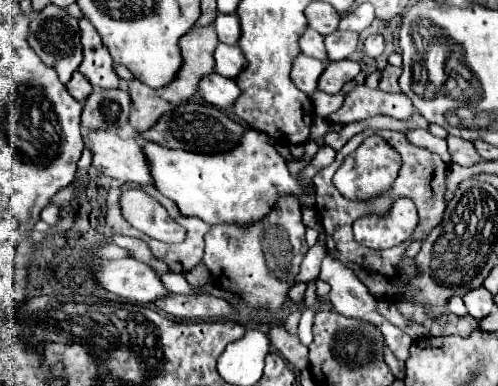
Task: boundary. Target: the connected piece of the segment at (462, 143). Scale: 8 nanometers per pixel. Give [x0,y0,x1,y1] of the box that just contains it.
[446,135,482,167]

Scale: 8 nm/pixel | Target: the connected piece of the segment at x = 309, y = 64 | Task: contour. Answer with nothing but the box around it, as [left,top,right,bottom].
[292,53,324,93]

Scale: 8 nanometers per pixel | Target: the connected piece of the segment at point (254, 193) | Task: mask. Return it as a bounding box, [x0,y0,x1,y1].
[142,129,336,225]

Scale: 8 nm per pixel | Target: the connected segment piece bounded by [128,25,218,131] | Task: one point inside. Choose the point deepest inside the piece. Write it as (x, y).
(148, 104)

